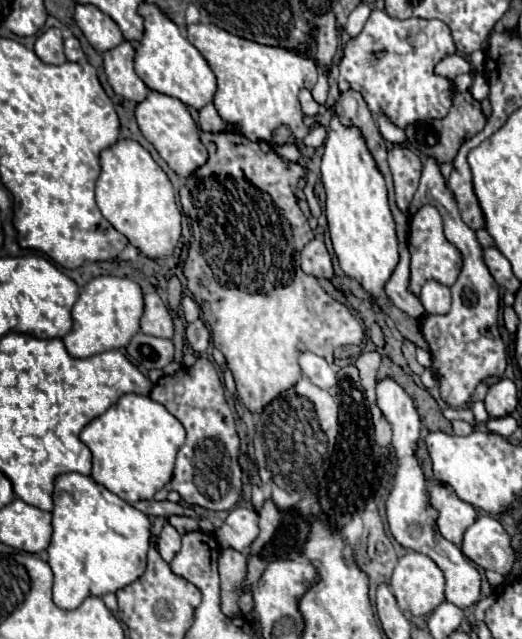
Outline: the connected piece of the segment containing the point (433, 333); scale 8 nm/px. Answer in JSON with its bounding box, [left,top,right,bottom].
[410,159,506,407]

